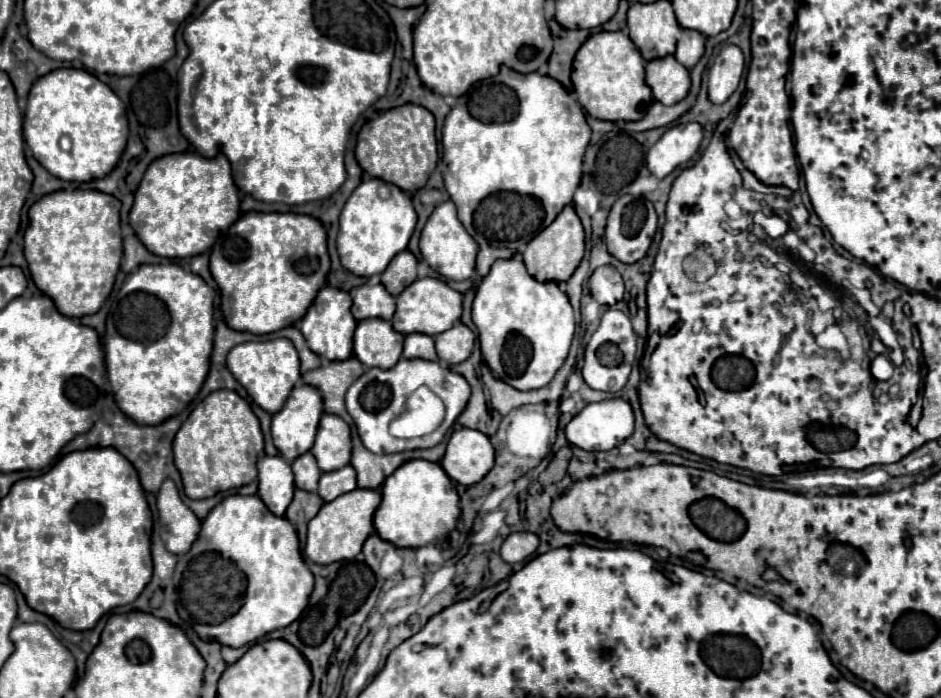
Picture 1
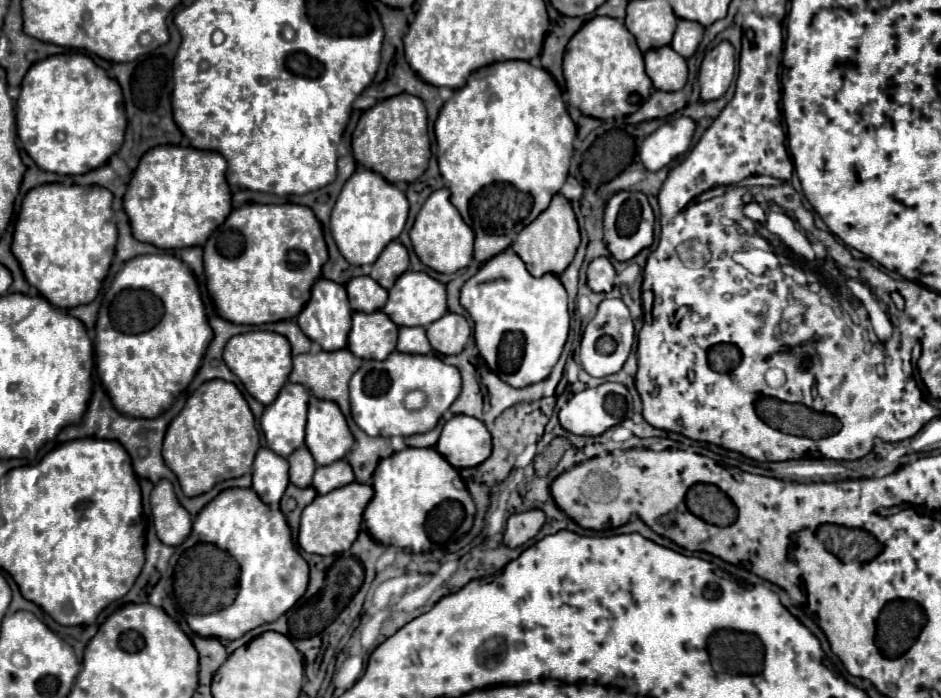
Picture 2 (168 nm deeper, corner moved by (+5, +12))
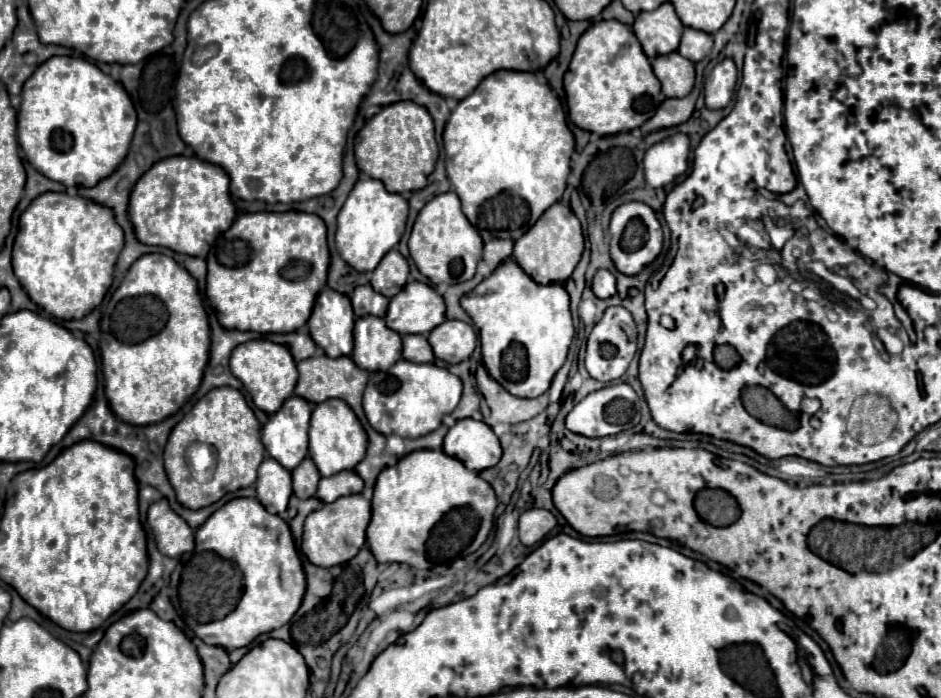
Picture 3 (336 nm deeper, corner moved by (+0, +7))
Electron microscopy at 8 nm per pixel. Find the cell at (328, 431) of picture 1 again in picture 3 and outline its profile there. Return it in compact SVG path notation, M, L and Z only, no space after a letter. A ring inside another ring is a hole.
M329 400L315 406L311 414L309 428L309 456L323 476L333 476L341 470L353 470L357 462L365 456L367 450L367 434L353 414L353 410L341 400Z

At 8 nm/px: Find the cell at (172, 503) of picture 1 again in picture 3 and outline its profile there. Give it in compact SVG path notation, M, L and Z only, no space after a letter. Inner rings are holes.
M161 498L149 506L147 522L153 528L157 548L161 554L177 558L193 550L195 546L193 530L179 514L173 512L167 498Z

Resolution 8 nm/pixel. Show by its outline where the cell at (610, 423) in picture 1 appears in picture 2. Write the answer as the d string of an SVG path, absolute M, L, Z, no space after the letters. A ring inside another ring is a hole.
M602 383L594 389L584 389L560 409L560 425L574 435L602 435L606 429L622 423L632 415L632 397L622 383Z

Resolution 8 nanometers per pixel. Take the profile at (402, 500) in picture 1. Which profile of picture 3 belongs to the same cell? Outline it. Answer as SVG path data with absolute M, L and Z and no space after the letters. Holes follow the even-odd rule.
M415 450L415 452L407 454L407 456L403 456L395 466L385 468L385 470L377 476L375 494L373 494L373 500L371 500L371 502L373 502L373 516L371 516L371 522L369 522L369 528L367 528L367 546L369 546L369 550L373 552L373 556L377 558L377 562L405 562L405 564L409 564L409 566L413 566L413 568L429 568L429 560L425 558L425 542L427 542L427 538L429 538L431 528L439 522L439 518L441 518L443 514L447 514L447 512L453 510L453 508L469 508L469 510L477 510L477 514L489 514L489 516L485 516L485 518L491 518L493 512L495 512L495 508L497 508L497 498L495 498L491 486L489 486L485 480L481 480L477 472L467 470L457 458L447 456L443 450Z

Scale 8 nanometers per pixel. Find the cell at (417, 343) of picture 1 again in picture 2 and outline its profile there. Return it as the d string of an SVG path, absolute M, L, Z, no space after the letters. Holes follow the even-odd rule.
M400 327L398 333L398 351L400 353L418 353L426 355L430 353L430 343L426 337L426 331L422 327Z

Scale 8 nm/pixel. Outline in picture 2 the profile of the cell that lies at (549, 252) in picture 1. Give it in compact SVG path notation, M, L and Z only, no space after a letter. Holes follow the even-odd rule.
M556 195L556 197L552 197L548 209L544 213L540 213L540 217L536 217L536 221L532 221L532 225L526 225L518 233L516 241L512 243L512 249L526 263L526 269L534 277L542 277L546 273L560 275L570 265L570 261L574 259L579 245L579 225L576 221L576 215L572 211L572 205L566 197Z

